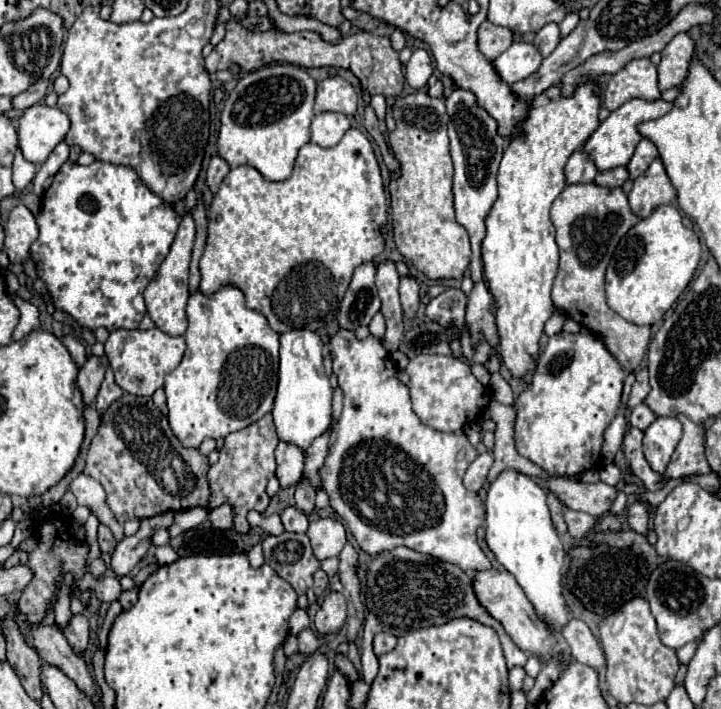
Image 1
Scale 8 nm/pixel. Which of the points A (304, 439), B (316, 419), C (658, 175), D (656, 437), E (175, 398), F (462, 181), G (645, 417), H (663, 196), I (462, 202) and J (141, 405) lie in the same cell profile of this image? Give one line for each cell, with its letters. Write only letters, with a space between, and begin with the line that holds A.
A B
C H
D
E
F I
G
J

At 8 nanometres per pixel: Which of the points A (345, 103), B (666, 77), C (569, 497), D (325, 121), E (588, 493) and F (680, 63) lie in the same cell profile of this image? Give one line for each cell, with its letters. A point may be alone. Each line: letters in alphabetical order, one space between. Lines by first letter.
A
B F
C E
D

